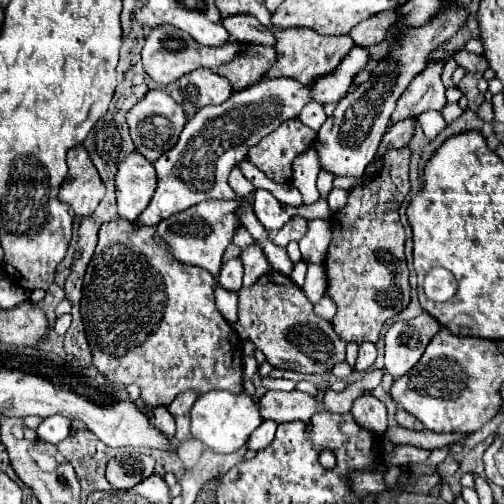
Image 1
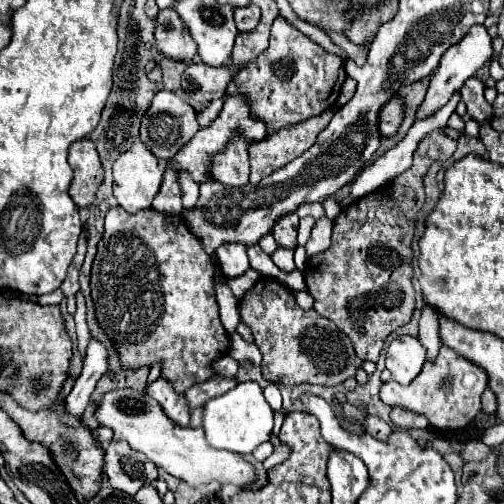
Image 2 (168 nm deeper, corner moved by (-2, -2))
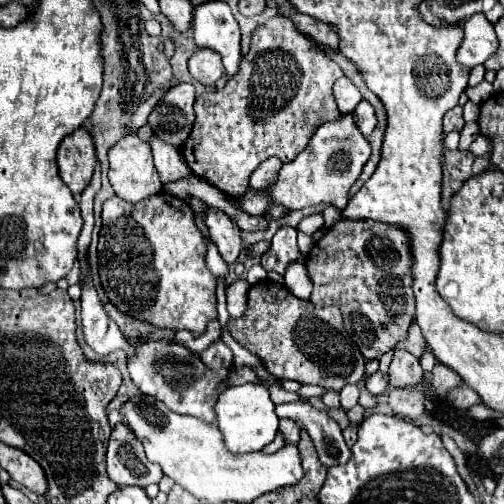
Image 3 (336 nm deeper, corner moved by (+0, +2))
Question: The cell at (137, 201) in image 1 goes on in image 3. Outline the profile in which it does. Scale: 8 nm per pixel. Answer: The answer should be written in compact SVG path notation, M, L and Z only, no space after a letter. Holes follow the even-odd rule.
M128 134L118 144L114 144L108 152L108 162L110 162L108 180L120 198L124 198L128 202L140 202L162 190L158 172L154 172L154 160L150 160L150 146L148 146L148 142L140 140L136 134Z

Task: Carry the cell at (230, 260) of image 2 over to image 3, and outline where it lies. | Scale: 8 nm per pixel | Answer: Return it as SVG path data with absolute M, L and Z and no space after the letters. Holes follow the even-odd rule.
M206 208L204 222L210 230L214 244L218 246L220 256L226 260L226 264L234 264L242 252L240 228L222 210L216 210L216 208Z

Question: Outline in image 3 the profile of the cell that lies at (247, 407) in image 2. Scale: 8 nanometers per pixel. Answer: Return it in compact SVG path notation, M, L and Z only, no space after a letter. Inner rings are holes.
M242 384L232 386L216 402L216 414L218 414L218 428L224 436L224 444L230 452L242 454L242 452L258 452L266 444L270 444L278 430L278 416L274 412L274 402L270 400L270 394L260 384Z

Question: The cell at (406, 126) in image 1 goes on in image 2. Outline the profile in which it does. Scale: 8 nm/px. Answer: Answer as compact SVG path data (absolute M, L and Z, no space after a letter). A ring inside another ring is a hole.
M474 26L468 36L464 36L464 40L460 40L460 44L454 44L440 60L440 66L438 70L432 74L432 80L430 80L430 88L426 92L426 98L424 102L418 106L416 110L416 120L426 120L428 116L432 116L434 112L438 112L448 100L450 96L462 88L462 84L478 70L484 66L486 60L490 60L492 56L492 38L488 36L486 28L484 26Z

